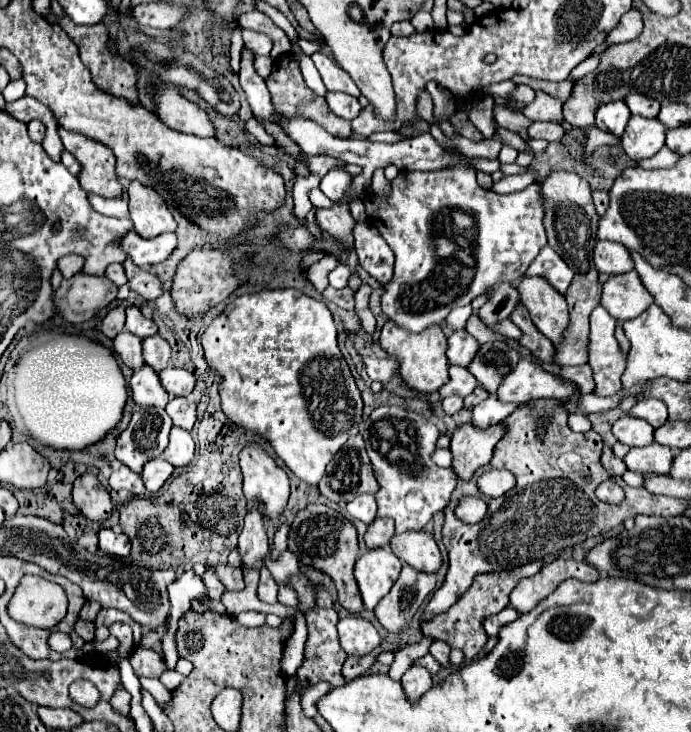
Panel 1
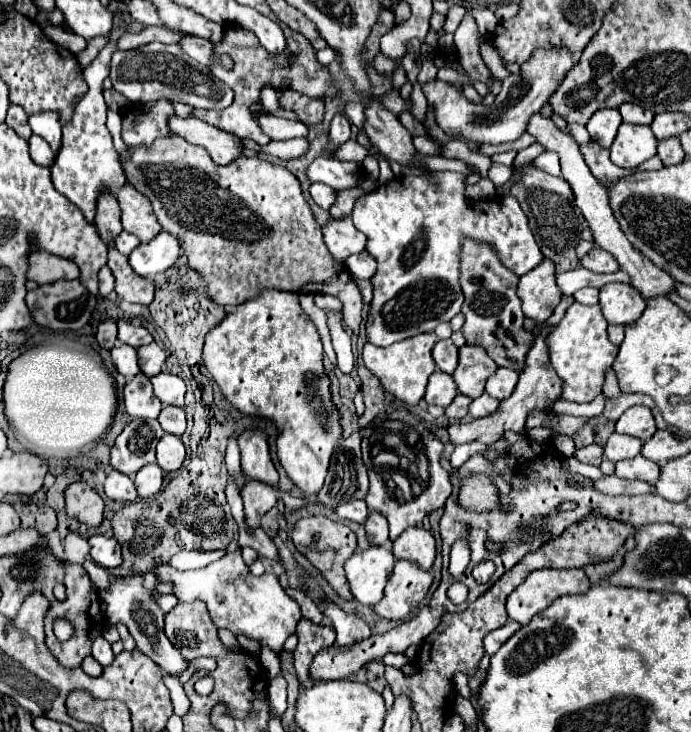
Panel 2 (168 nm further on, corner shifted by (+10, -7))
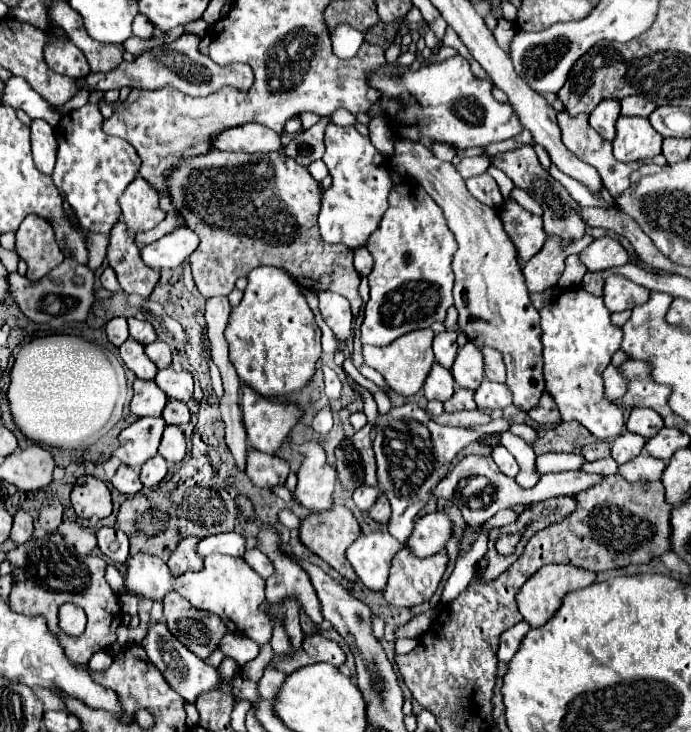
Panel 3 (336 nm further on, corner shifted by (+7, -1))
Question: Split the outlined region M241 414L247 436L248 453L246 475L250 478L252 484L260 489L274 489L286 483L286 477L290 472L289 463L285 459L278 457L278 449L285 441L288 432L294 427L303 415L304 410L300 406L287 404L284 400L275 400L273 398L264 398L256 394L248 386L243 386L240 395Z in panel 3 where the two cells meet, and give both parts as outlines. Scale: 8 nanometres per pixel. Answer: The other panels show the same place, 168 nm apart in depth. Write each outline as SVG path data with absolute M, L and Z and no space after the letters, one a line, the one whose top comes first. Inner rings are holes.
M248 386L242 387L240 406L248 447L257 452L267 453L268 456L277 456L276 453L278 453L282 441L285 441L288 432L304 413L300 406L287 404L282 399L264 398Z
M248 448L246 475L252 484L260 489L274 489L286 483L290 472L289 463L278 456L268 456L267 453Z

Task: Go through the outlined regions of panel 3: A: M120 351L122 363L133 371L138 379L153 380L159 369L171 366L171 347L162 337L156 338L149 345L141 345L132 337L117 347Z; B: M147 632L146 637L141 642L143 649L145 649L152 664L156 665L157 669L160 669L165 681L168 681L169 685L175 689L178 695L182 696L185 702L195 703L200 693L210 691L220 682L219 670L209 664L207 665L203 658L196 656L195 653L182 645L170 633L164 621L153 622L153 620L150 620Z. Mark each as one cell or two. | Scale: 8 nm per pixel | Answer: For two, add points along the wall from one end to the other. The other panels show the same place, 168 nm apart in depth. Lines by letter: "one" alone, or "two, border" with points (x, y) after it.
A: two, border (144, 345), (143, 351), (158, 369)
B: one

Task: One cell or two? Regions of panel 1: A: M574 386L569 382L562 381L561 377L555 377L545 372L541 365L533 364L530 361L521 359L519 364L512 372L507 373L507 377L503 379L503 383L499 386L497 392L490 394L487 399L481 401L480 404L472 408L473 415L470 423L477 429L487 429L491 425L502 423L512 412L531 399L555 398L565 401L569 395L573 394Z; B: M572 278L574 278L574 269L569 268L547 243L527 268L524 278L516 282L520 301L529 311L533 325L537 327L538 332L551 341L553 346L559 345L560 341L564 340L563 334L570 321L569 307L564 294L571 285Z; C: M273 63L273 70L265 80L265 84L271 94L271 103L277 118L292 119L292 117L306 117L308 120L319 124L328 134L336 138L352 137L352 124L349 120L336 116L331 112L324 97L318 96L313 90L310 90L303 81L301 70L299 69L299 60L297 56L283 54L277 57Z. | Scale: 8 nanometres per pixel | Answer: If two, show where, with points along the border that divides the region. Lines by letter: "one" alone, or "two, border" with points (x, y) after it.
A: two, border (494, 392), (504, 402), (520, 404)
B: two, border (524, 278), (542, 277), (563, 295)
C: one

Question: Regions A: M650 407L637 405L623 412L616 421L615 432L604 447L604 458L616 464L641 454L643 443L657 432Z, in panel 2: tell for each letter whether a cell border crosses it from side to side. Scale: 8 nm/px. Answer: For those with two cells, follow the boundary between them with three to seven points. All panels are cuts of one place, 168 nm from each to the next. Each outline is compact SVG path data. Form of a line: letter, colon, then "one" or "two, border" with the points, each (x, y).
A: two, border (615, 432), (631, 434), (642, 443)

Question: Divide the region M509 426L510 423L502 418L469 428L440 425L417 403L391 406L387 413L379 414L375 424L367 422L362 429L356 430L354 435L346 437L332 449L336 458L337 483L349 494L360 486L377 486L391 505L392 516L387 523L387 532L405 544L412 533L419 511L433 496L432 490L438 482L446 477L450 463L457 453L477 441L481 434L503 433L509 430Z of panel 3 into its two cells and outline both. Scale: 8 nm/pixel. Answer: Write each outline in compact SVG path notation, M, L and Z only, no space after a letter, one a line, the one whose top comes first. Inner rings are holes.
M408 402L391 406L385 414L379 414L373 424L372 448L377 465L377 488L390 501L392 516L387 532L405 544L417 520L419 511L433 496L432 490L449 472L450 463L460 450L477 441L481 434L494 435L509 430L510 423L493 419L482 426L469 428L440 425L431 419L430 413L417 403Z
M367 422L362 429L346 437L331 451L336 458L337 483L349 494L360 486L377 486L377 465L372 441L373 424Z

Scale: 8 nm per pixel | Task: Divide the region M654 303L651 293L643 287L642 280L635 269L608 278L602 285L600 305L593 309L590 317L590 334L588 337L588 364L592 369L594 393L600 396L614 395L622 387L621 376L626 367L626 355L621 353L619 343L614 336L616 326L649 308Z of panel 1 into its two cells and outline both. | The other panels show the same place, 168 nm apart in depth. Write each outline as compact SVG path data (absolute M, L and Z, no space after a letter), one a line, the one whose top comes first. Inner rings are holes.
M635 269L608 278L602 285L600 305L618 321L623 323L649 308L654 303L651 293L643 287Z
M597 305L593 309L588 337L588 364L591 365L596 395L614 395L622 387L626 355L621 353L614 336L618 324L603 306Z

